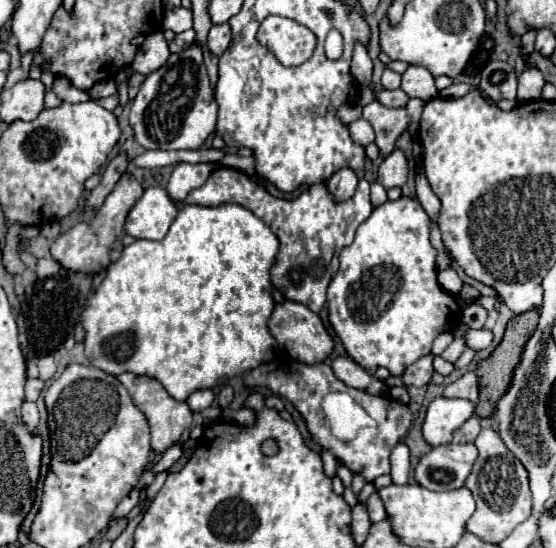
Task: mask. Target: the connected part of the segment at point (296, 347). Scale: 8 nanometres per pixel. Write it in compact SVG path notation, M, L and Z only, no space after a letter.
M285 301L285 303L275 307L275 311L269 319L269 331L277 339L277 343L295 361L301 361L301 363L307 363L307 365L315 365L315 363L325 361L333 353L333 347L335 347L331 335L327 333L325 325L321 321L321 317L317 313L313 313L311 309L307 309L299 303L293 303L293 301Z

